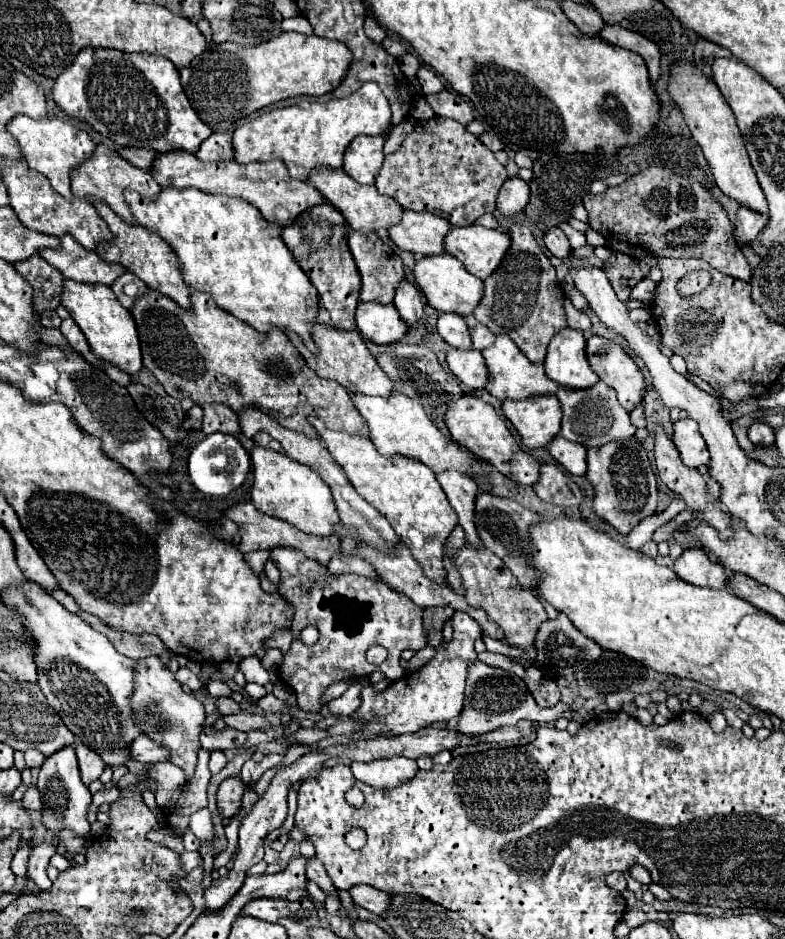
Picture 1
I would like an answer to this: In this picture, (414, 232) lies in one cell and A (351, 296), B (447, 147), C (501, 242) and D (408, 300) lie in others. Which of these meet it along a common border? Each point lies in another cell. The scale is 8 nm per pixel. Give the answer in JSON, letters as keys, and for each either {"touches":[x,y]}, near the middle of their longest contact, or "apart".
{"A":"apart","B":{"touches":[432,213]},"C":{"touches":[445,237]},"D":"apart"}

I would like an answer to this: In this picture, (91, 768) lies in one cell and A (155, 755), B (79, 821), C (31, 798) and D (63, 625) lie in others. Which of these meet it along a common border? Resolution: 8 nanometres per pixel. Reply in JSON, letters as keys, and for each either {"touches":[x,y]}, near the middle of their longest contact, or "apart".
{"A":"apart","B":{"touches":[78,766]},"C":"apart","D":{"touches":[93,750]}}

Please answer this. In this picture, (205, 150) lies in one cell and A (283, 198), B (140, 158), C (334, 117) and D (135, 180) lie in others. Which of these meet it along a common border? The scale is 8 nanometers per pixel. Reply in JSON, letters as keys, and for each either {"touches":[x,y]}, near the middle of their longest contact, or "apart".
{"A":{"touches":[211,161]},"B":"apart","C":{"touches":[231,145]},"D":"apart"}

